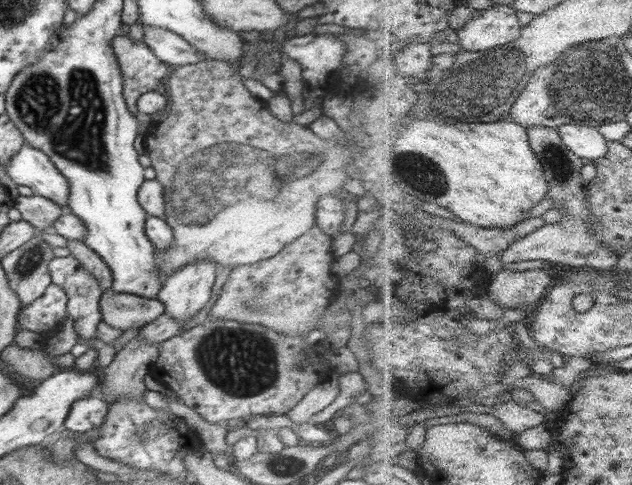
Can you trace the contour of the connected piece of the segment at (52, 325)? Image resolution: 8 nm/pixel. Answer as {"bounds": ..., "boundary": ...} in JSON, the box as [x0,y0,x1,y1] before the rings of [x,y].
{"bounds":[18,283,68,334],"boundary":[[[51,283],[41,298],[21,308],[18,314],[19,328],[39,334],[55,330],[57,324],[61,324],[68,316],[67,303],[67,293]]]}

